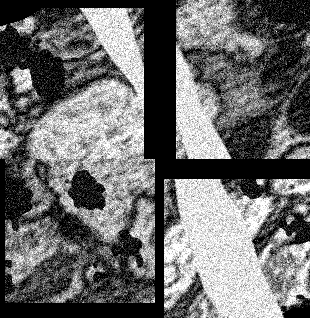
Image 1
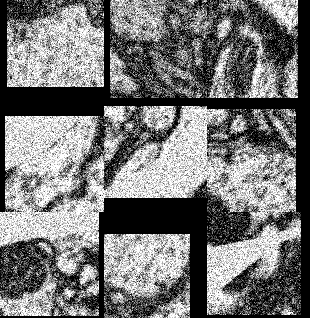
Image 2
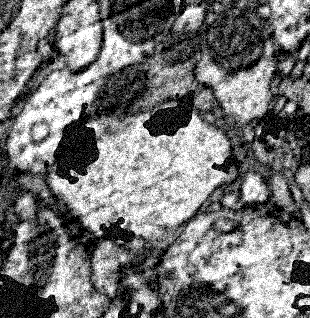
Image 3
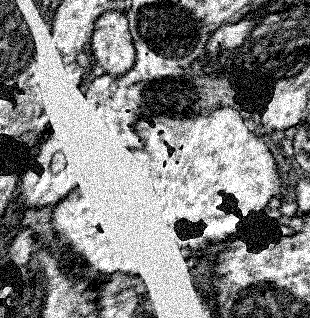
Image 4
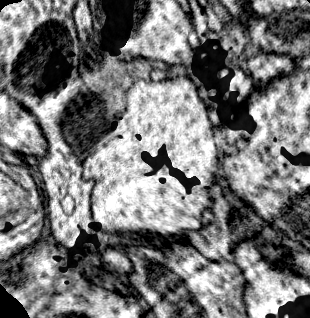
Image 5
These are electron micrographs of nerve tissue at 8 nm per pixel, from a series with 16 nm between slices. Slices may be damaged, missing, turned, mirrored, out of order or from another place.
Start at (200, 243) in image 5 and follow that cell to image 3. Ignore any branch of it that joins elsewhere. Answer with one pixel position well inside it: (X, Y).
(107, 258)

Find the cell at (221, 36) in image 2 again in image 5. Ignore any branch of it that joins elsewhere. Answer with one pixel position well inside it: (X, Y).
(119, 262)

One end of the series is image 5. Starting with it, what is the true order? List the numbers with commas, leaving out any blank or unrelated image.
5, 1, 4, 3, 2

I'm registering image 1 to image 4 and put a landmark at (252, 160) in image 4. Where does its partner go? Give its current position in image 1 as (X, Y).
(110, 97)

